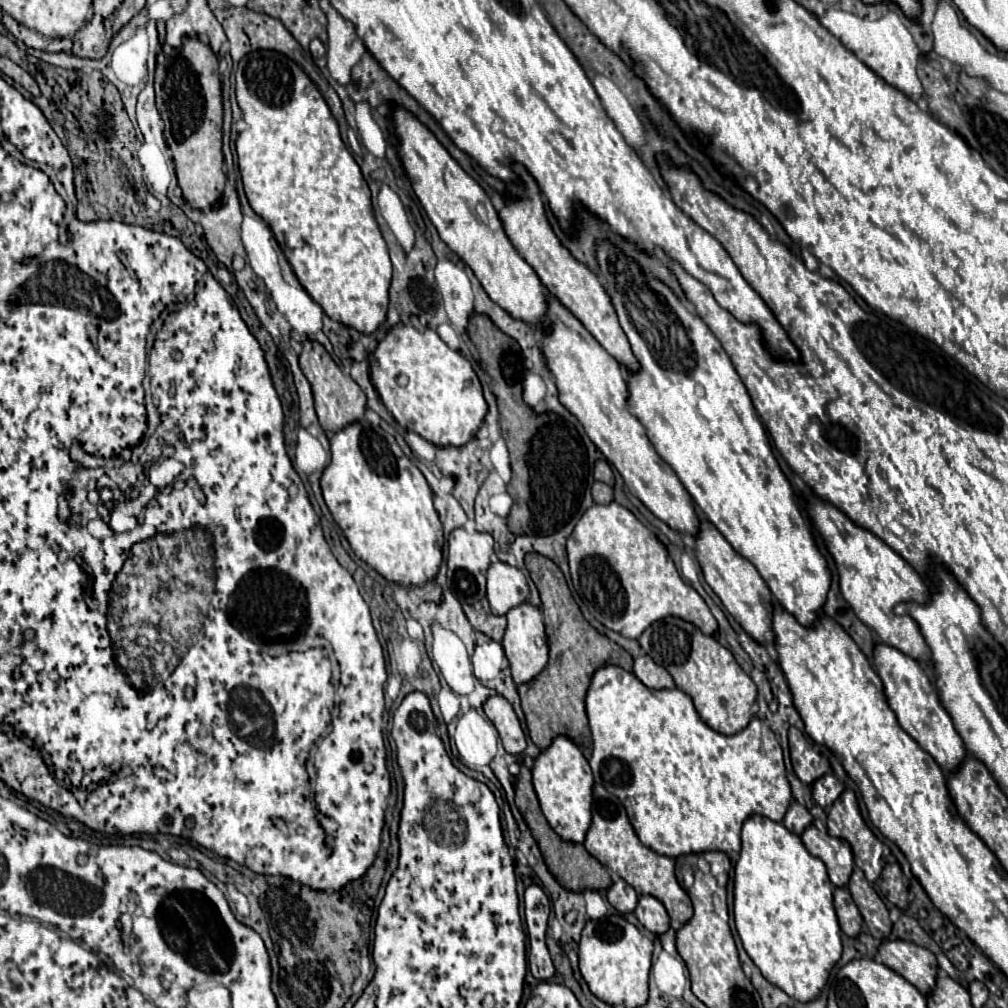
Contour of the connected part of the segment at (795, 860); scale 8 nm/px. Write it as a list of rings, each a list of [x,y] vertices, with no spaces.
[[[750,816],[744,826],[742,826],[742,850],[740,850],[740,858],[734,866],[734,920],[736,920],[736,930],[740,934],[740,940],[744,944],[744,950],[748,952],[748,956],[752,958],[752,962],[760,968],[762,976],[772,982],[774,986],[778,986],[780,990],[784,990],[790,998],[798,1000],[798,1002],[810,1002],[814,1000],[820,990],[826,986],[828,978],[830,978],[830,972],[834,968],[834,964],[840,960],[842,956],[842,930],[838,926],[838,918],[836,918],[836,912],[832,908],[832,894],[834,894],[834,884],[830,884],[830,878],[828,878],[828,872],[826,872],[826,866],[820,858],[812,856],[800,836],[788,832],[784,828],[784,824],[778,824],[778,822],[772,822],[770,818],[764,818],[764,816]]]

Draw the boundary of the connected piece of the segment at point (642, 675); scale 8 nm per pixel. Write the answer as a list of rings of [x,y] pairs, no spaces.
[[[640,654],[636,660],[634,660],[634,674],[636,678],[652,688],[652,690],[664,690],[664,688],[674,688],[674,680],[672,676],[658,664],[654,664],[654,660],[646,654]]]

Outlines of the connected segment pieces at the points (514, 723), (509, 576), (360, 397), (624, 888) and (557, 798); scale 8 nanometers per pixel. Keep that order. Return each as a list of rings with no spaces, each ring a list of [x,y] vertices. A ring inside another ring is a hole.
[[[492,696],[484,704],[484,712],[496,726],[504,750],[508,754],[522,754],[526,750],[526,736],[510,702],[504,696]]]
[[[494,560],[488,570],[488,602],[496,616],[504,616],[510,608],[530,602],[524,574],[510,564]]]
[[[306,340],[302,344],[300,368],[312,386],[314,402],[316,402],[316,414],[318,414],[320,424],[328,436],[342,430],[346,424],[352,424],[352,422],[358,422],[364,418],[366,394],[360,390],[360,386],[350,376],[348,378],[344,376],[344,372],[338,368],[338,364],[332,360],[332,356],[324,350],[324,346],[320,342]]]
[[[618,878],[618,880],[610,886],[610,890],[606,892],[606,896],[608,896],[608,902],[610,902],[618,912],[622,912],[622,914],[634,912],[636,904],[638,904],[638,894],[636,894],[636,890],[634,890],[630,884],[626,884],[622,878]]]
[[[558,736],[534,760],[532,776],[540,808],[552,830],[566,842],[582,844],[592,824],[592,790],[594,790],[592,770],[584,754],[572,740],[568,740],[566,736]]]

